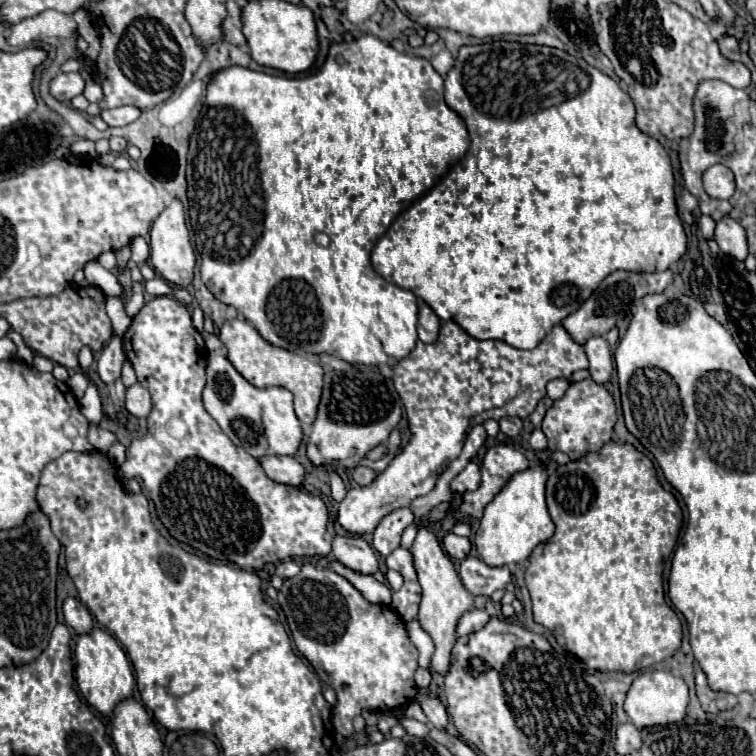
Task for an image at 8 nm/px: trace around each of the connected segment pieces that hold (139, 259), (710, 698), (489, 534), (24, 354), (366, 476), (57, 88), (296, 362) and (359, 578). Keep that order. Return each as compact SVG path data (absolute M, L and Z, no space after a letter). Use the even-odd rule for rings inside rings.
M134 238L134 242L130 246L132 246L132 260L136 264L142 264L148 260L148 244L144 238Z
M696 664L696 694L698 700L702 704L702 708L710 714L718 714L722 710L732 710L738 700L734 694L726 694L726 692L714 692L708 682L706 682L706 674L702 672L702 668Z
M540 464L538 468L528 468L512 476L512 480L498 492L498 496L484 508L484 516L476 530L476 552L480 560L488 566L506 566L524 562L536 544L548 540L554 534L554 524L550 520L546 500L546 470Z
M10 330L8 332L8 336L14 340L14 344L18 346L18 352L16 352L16 360L18 362L24 362L24 364L32 364L32 358L34 358L34 354L32 354L32 350L24 344L24 340L14 332L14 330Z
M358 466L358 468L352 472L354 482L360 484L360 486L368 486L368 484L372 484L376 476L378 476L378 472L372 470L372 468L366 468L366 466Z
M68 72L60 74L50 82L50 92L60 102L70 102L74 96L84 92L84 78L80 72Z
M242 316L224 322L224 326L220 328L218 334L220 342L226 346L228 354L226 358L232 362L232 366L256 388L270 388L270 386L282 386L286 390L290 390L294 394L294 410L300 422L304 422L306 426L314 422L316 418L316 410L318 410L318 402L320 402L320 394L322 394L322 376L324 370L320 364L288 352L284 348L276 348L272 344L268 344L258 330L248 324Z
M334 560L334 562L326 562L326 564L330 564L330 568L332 568L336 574L344 576L346 580L350 580L352 586L356 586L356 590L360 590L360 594L364 594L364 598L366 598L368 602L372 602L372 604L384 604L384 606L390 604L392 590L390 590L388 586L380 584L374 576L364 576L364 574L354 572L354 570L348 570L348 568L344 568L340 562L336 562L336 560Z

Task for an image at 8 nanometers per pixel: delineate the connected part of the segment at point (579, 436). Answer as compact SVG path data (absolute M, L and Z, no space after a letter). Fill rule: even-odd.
M592 378L574 382L568 386L566 394L554 400L552 408L542 420L542 432L548 438L548 448L560 450L570 456L570 460L582 458L586 452L600 450L608 440L612 440L612 428L616 424L616 406L610 392L596 384Z

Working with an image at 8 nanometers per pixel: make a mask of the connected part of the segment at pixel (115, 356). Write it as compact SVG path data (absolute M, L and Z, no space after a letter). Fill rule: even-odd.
M112 336L110 342L102 348L100 358L98 358L98 374L100 374L102 382L112 384L116 378L120 378L122 362L124 362L122 338L120 336Z

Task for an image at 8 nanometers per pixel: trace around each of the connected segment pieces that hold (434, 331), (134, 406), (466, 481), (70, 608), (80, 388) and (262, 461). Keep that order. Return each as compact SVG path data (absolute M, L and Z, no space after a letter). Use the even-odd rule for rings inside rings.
M418 302L418 338L426 344L434 344L440 332L440 318L432 312L426 302Z
M138 382L130 388L126 388L126 400L124 400L124 410L134 416L134 418L148 418L150 410L152 410L152 402L150 402L150 394L144 386L140 386Z
M468 462L468 466L452 480L450 488L456 494L464 494L464 492L472 492L480 486L480 468L476 462Z
M66 598L62 610L64 610L66 624L72 626L78 634L88 634L88 630L92 630L92 626L94 626L92 614L88 612L88 608L82 602L78 602L76 598Z
M78 370L78 372L74 372L70 378L68 378L68 386L70 386L70 390L72 390L72 394L80 400L82 396L84 396L84 390L86 390L86 386L88 386L88 378Z
M268 456L268 458L258 458L260 468L266 472L268 478L274 482L298 486L304 480L304 468L300 462L292 456Z

